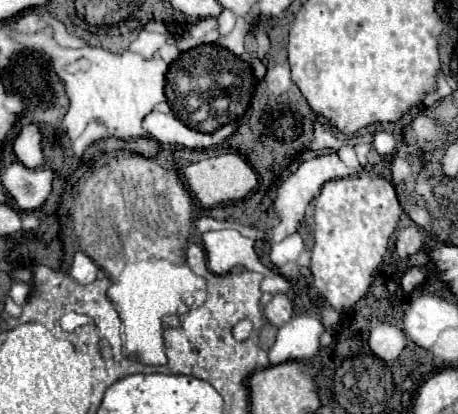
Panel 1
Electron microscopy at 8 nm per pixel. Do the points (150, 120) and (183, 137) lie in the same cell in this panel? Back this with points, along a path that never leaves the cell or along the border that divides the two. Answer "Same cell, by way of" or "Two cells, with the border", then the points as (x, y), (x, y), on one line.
Same cell, by way of (166, 131)

